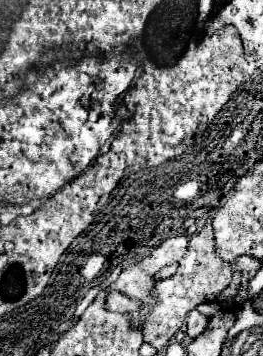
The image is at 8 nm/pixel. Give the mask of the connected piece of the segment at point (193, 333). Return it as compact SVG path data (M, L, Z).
M192 310L192 312L190 312L190 320L188 320L186 324L188 324L186 336L196 338L196 336L200 336L200 334L202 334L202 332L208 328L208 316L200 314L198 310Z

